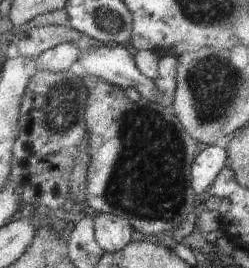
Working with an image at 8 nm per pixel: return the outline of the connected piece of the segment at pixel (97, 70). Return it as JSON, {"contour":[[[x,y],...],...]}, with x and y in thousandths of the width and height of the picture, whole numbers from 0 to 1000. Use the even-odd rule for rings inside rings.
{"contour":[[[406,164],[333,194],[309,250],[470,325],[542,325],[566,362],[639,381],[643,340],[627,310],[558,265],[542,216],[494,168]]]}

